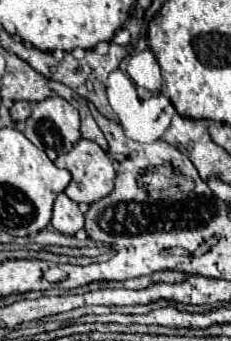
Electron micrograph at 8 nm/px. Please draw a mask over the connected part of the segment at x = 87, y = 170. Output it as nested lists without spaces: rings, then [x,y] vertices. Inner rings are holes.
[[[80,139],[70,153],[56,159],[56,165],[70,171],[72,181],[64,193],[76,203],[90,205],[114,191],[116,171],[112,159],[98,143]]]

